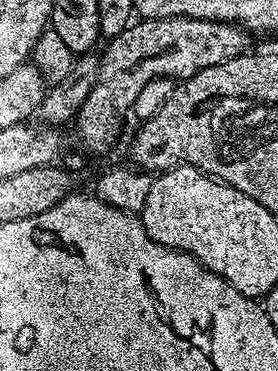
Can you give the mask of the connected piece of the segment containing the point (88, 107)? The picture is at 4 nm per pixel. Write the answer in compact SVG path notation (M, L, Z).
M170 16L167 20L140 19L130 24L125 31L106 41L107 49L101 52L99 80L89 90L89 96L80 106L73 120L75 136L87 152L107 152L115 144L123 128L123 115L130 113L140 103L145 85L153 78L170 78L176 82L188 80L193 74L209 66L217 66L229 58L244 55L252 47L252 37L237 24L226 24L220 20L198 20L188 16Z

